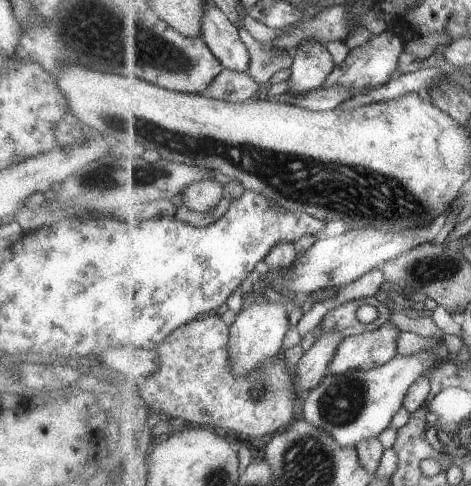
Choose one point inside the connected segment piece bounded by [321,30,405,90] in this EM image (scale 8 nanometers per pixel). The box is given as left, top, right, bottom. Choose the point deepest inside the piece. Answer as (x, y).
(374, 63)

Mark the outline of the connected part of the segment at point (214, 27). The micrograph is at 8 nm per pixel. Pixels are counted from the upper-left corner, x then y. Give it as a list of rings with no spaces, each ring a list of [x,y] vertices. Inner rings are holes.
[[[205,2],[205,39],[210,48],[225,63],[225,68],[249,71],[249,50],[243,44],[243,36],[239,36],[239,22],[231,22],[231,18],[214,2]]]

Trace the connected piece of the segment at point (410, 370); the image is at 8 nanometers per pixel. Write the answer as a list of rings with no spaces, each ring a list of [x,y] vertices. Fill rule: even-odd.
[[[421,350],[421,352],[411,354],[411,356],[397,355],[391,362],[368,371],[349,370],[349,372],[337,374],[337,376],[329,374],[323,378],[321,384],[308,391],[302,407],[303,416],[307,420],[311,420],[313,426],[333,434],[343,448],[345,446],[357,448],[358,444],[361,444],[361,440],[379,436],[385,428],[390,426],[395,414],[404,407],[404,400],[409,388],[415,384],[420,376],[427,375],[431,368],[435,368],[441,360],[445,359],[439,358],[432,351]]]

